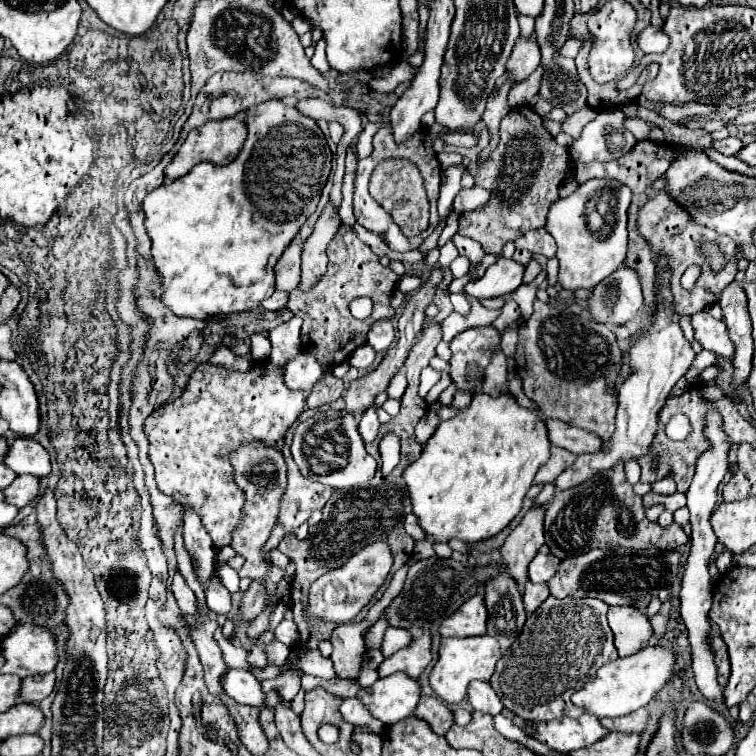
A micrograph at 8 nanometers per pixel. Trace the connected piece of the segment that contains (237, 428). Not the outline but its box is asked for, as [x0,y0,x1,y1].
[144,351,306,547]

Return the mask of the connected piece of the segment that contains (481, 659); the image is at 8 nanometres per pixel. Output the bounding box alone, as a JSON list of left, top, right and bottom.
[428,635,502,705]

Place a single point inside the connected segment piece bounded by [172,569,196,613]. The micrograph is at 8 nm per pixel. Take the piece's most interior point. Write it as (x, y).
(186, 599)

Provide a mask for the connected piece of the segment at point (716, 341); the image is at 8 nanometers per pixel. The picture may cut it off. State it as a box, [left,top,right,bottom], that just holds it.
[690,311,734,357]

